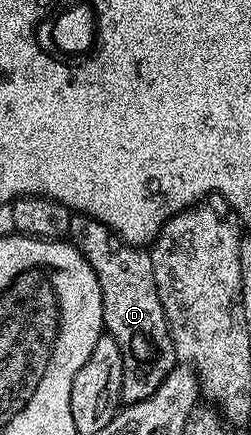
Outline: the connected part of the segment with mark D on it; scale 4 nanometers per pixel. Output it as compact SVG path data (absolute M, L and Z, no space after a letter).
M70 214L68 238L73 246L81 251L83 257L91 265L91 269L97 274L99 289L103 297L105 331L113 338L115 345L119 345L119 353L123 357L120 398L126 404L150 398L159 385L162 385L169 371L175 367L173 338L169 336L169 326L165 320L163 305L159 301L152 254L140 246L121 242L120 238L114 235L107 225L95 221L89 215Z

